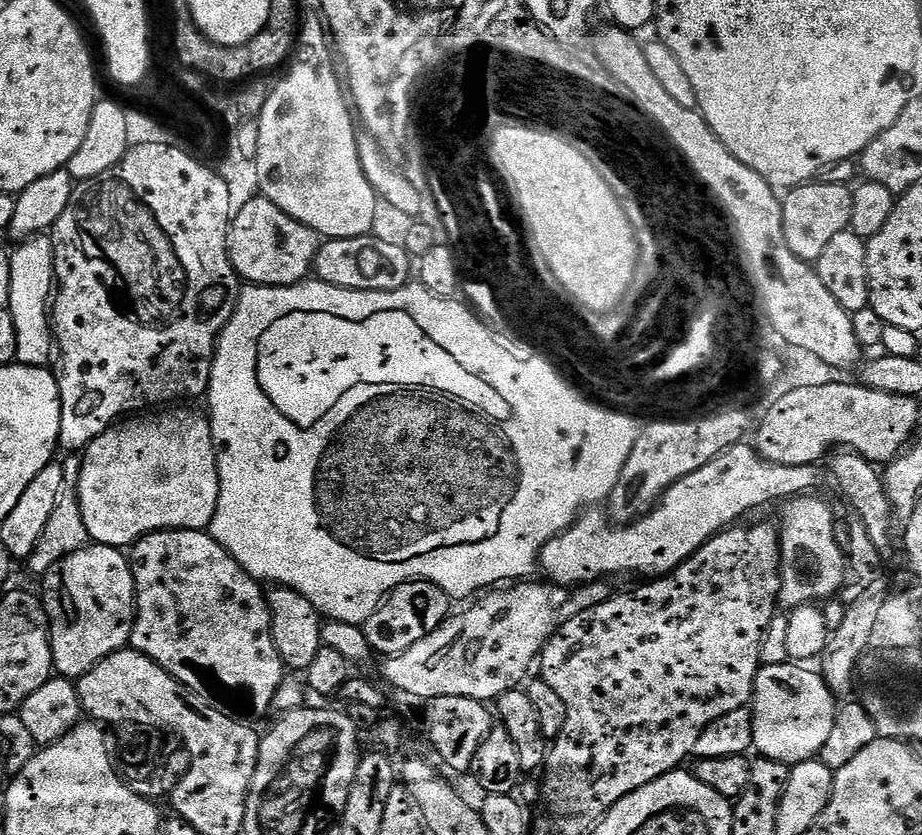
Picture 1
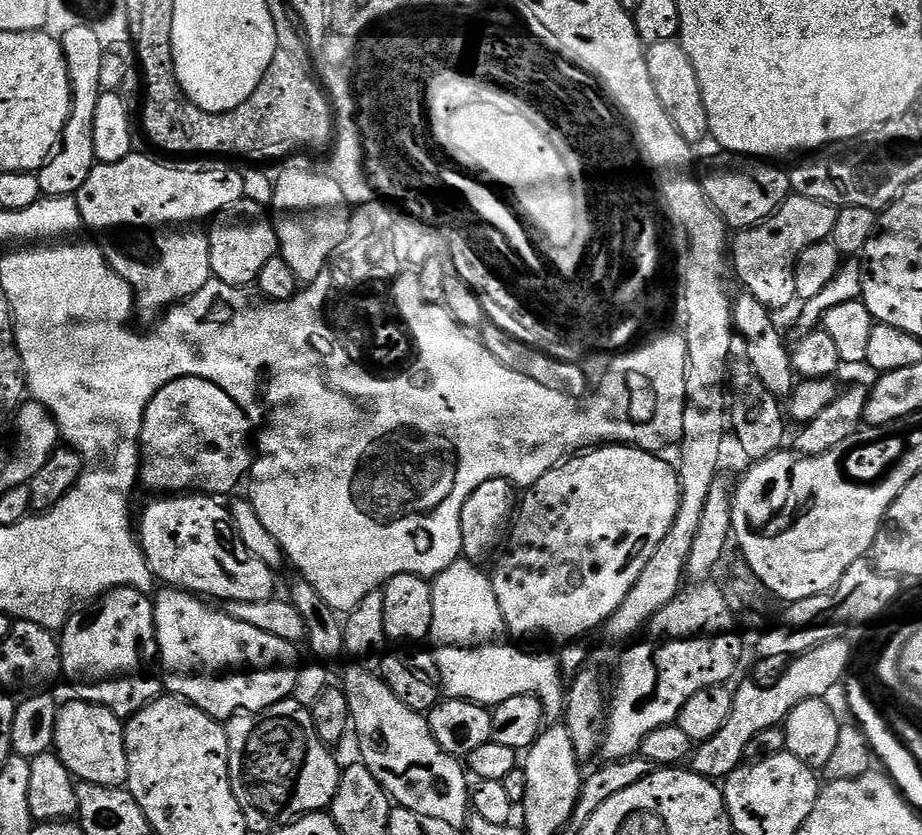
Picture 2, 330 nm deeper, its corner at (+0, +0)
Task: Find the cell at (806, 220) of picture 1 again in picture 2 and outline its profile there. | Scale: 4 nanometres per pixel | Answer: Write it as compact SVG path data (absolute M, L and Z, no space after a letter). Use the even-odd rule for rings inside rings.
M792 194L774 215L752 228L737 231L730 244L730 264L734 276L736 272L737 278L744 283L743 291L758 298L758 302L769 310L788 308L797 303L794 274L798 258L802 250L825 243L831 237L836 213L837 209L831 204Z

